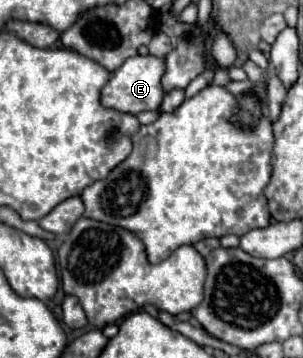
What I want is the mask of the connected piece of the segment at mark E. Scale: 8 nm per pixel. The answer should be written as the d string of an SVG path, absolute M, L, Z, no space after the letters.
M133 56L129 58L117 72L113 72L111 80L101 92L101 102L105 108L113 108L119 112L139 114L145 110L157 110L165 92L161 86L161 78L165 74L165 58L159 56Z

